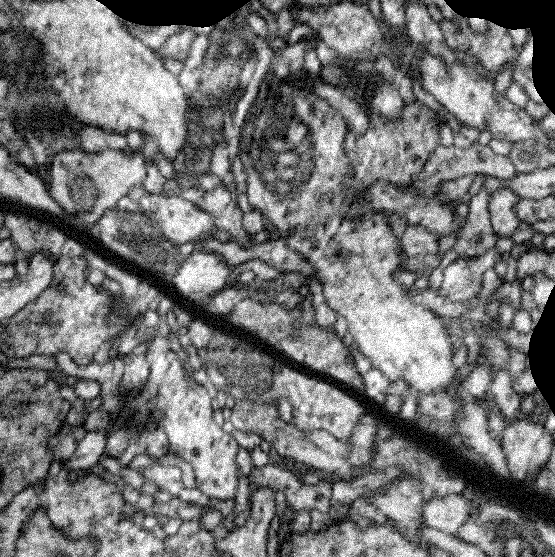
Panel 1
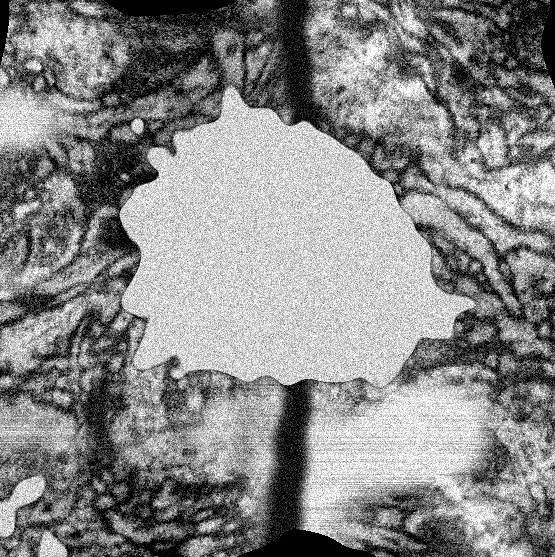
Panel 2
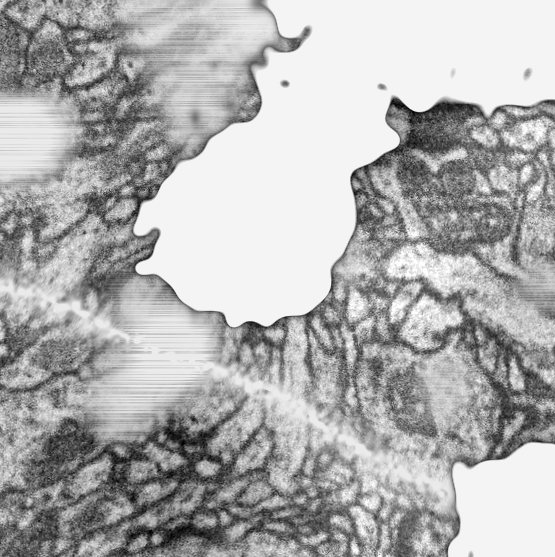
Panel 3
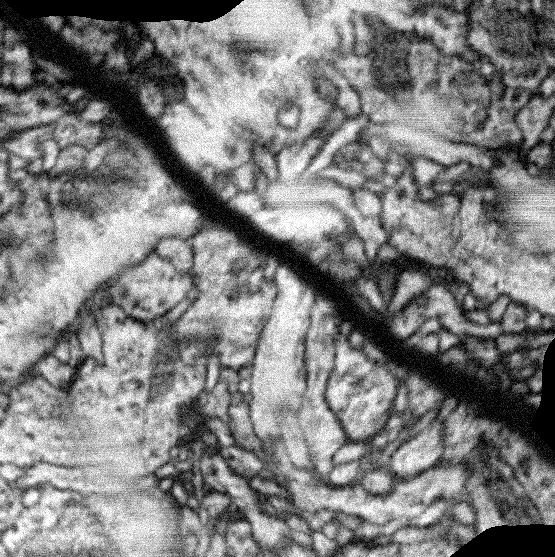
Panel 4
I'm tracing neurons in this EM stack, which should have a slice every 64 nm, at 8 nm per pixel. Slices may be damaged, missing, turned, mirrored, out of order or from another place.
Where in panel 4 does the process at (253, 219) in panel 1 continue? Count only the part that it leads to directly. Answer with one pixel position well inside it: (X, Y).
(293, 162)

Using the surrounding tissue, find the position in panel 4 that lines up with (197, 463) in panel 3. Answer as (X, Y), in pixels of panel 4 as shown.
(354, 467)

